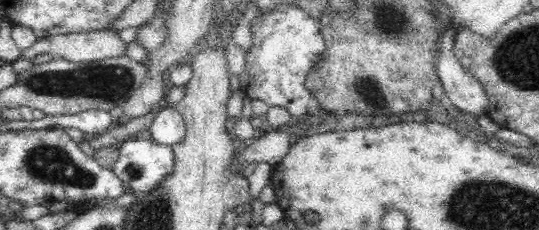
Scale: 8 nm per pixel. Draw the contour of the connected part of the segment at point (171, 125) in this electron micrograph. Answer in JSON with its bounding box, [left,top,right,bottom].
[148,106,185,146]

